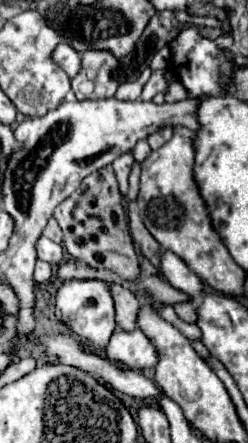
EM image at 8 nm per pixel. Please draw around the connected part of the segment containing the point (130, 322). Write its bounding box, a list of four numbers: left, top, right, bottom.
[112,284,140,330]

